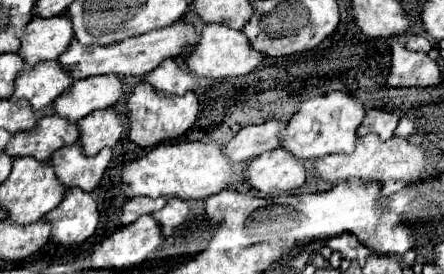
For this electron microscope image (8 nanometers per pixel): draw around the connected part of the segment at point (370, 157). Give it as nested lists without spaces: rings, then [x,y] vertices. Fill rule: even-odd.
[[[368,133],[356,139],[356,149],[350,155],[338,153],[338,155],[326,155],[314,161],[314,173],[316,177],[320,177],[322,181],[328,183],[340,183],[340,181],[348,181],[348,179],[360,179],[360,181],[376,181],[380,185],[380,191],[384,197],[400,191],[402,187],[406,187],[416,179],[424,177],[426,171],[426,155],[422,149],[414,147],[414,143],[402,141],[392,137],[390,141],[382,143],[378,139],[376,133]]]

